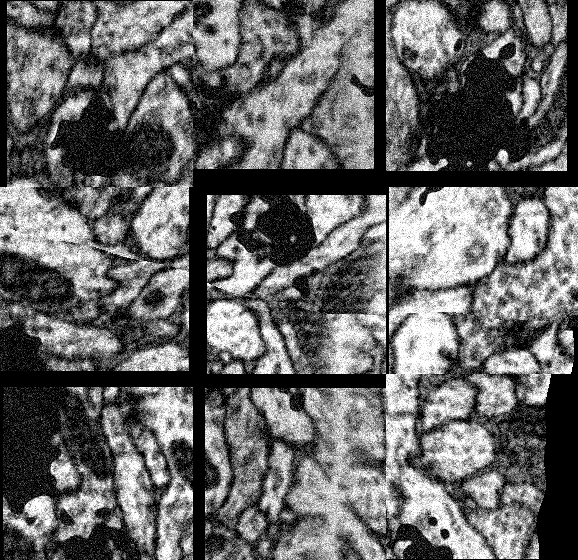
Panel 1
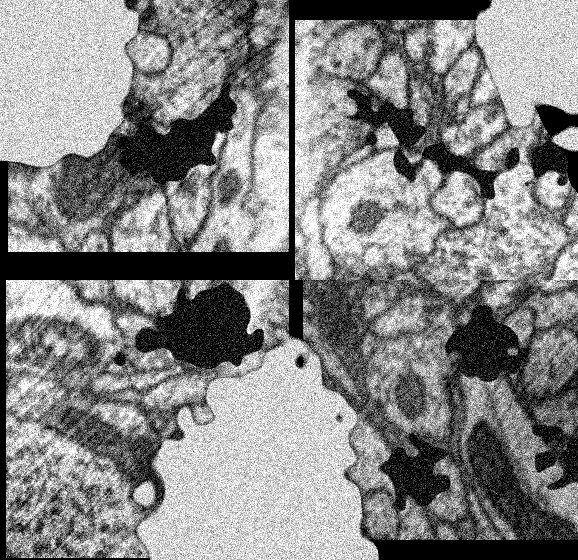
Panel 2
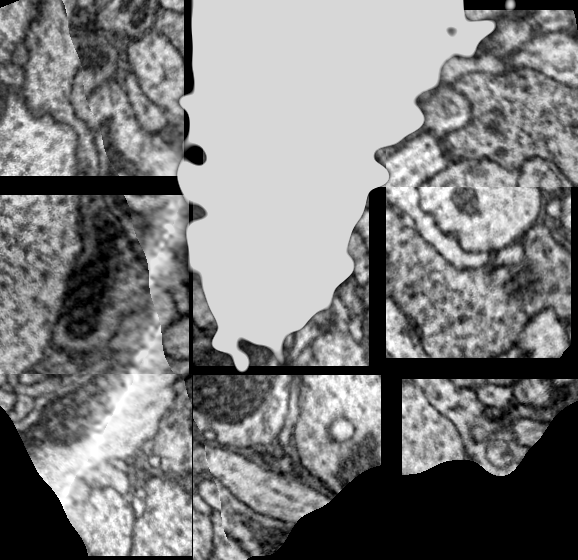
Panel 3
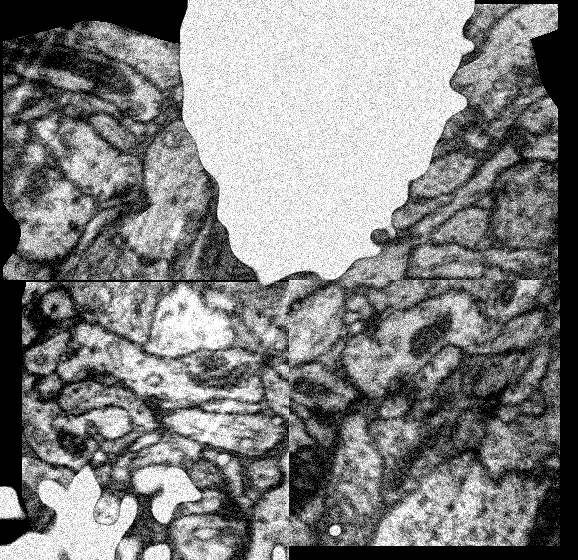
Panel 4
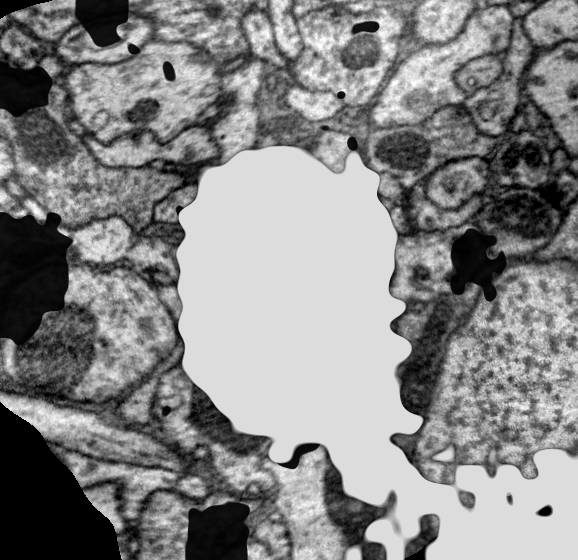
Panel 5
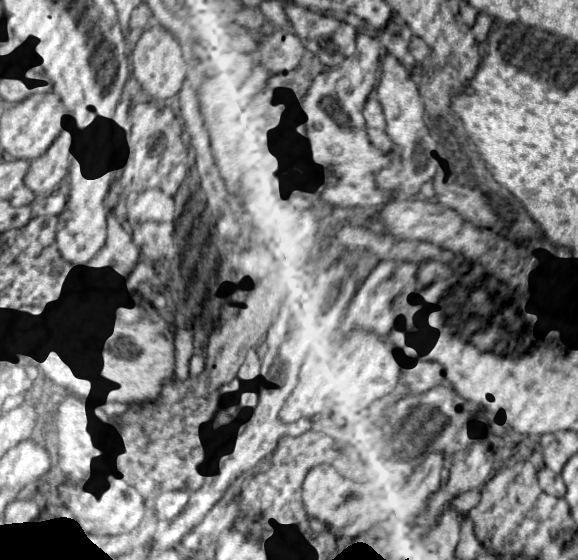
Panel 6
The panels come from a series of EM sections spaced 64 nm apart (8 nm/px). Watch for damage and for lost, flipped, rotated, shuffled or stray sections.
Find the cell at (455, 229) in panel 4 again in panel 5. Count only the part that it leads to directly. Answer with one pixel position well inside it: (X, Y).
(479, 74)

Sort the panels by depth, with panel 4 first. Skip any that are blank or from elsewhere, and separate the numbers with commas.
4, 1, 6, 2, 3, 5

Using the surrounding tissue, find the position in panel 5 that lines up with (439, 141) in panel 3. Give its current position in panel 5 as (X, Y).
(245, 57)

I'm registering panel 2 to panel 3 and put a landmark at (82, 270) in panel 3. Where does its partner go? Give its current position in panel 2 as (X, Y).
(101, 441)

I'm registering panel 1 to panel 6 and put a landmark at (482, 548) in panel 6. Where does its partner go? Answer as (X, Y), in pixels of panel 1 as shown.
(61, 22)

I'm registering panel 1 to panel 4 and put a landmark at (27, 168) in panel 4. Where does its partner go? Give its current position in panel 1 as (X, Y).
(476, 18)

